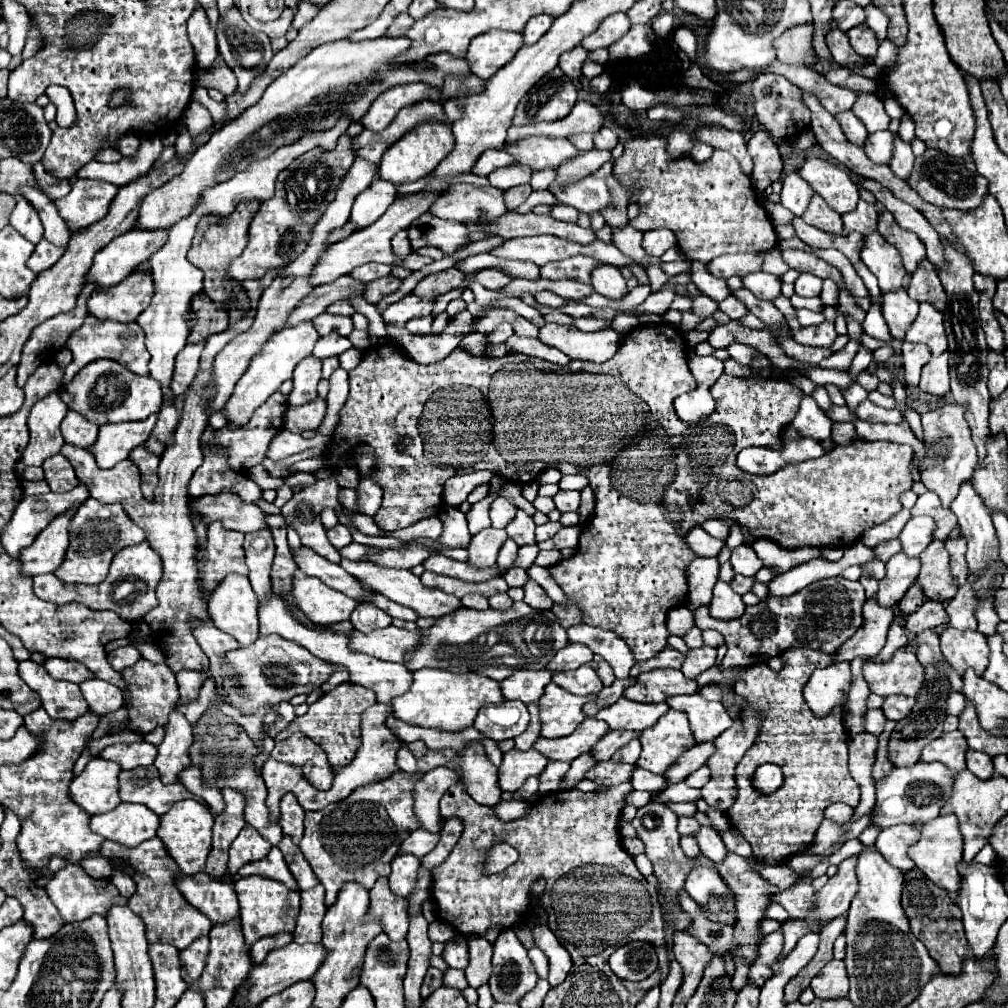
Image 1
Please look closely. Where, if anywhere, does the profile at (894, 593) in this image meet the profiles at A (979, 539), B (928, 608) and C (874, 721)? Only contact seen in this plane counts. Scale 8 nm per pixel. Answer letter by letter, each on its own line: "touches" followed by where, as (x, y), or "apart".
A: apart
B: apart
C: apart

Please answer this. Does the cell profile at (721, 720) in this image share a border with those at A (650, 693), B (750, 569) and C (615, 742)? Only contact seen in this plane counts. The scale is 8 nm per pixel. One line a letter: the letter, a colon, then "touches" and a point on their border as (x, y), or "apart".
A: touches (680, 694)
B: apart
C: apart

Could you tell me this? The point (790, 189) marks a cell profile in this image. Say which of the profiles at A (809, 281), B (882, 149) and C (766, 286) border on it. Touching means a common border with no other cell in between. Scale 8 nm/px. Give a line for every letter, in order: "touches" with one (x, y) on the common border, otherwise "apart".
A: apart
B: apart
C: apart

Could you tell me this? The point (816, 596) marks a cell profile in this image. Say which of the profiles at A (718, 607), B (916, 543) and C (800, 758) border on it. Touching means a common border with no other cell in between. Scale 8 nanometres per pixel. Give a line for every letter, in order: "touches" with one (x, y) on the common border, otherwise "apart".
A: touches (725, 619)
B: apart
C: touches (805, 647)

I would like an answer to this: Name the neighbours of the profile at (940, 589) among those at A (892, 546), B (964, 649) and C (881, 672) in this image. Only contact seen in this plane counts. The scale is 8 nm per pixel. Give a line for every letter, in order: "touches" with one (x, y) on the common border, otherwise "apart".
A: apart
B: apart
C: apart

